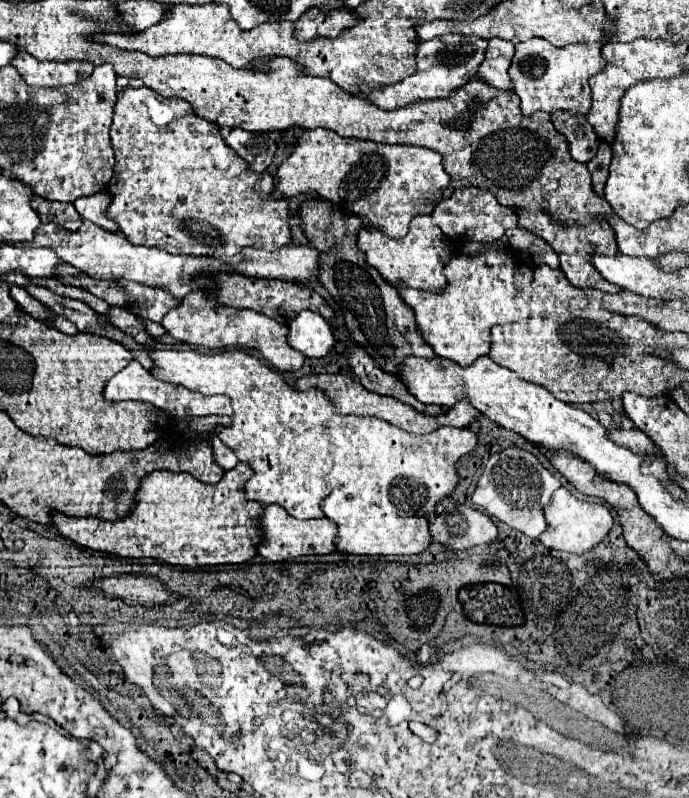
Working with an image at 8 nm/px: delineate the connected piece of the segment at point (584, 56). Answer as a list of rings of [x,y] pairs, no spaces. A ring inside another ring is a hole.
[[[531,38],[519,42],[515,46],[515,56],[509,68],[509,76],[515,94],[521,98],[521,112],[527,116],[537,110],[543,110],[547,114],[553,114],[555,110],[587,114],[587,110],[591,108],[591,90],[587,80],[605,66],[605,60],[601,56],[601,46],[603,42],[587,42],[587,44],[569,44],[563,48],[555,48],[551,42],[543,38]]]

